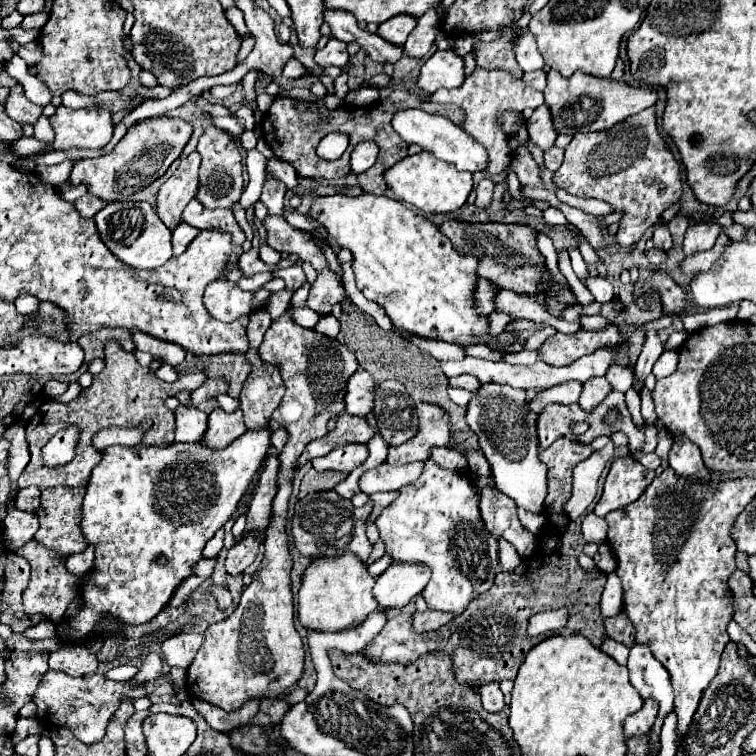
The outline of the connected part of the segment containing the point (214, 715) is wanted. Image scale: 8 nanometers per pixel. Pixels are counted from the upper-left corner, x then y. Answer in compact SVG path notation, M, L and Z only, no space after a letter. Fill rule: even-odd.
M253 698L246 703L246 705L242 705L242 709L240 711L234 711L234 713L226 713L224 709L218 709L218 707L214 707L214 705L210 705L210 703L204 703L204 701L194 701L194 705L196 705L196 709L198 709L198 713L206 719L206 723L210 725L210 727L214 727L216 731L222 731L222 733L228 733L230 729L234 729L234 727L240 727L240 725L246 725L246 723L250 723L252 721L252 717L258 713L258 709L260 709L260 699Z

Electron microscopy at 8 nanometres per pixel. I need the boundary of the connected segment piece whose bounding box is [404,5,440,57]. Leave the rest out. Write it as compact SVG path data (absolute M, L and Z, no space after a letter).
M438 5L429 9L418 21L416 29L410 33L404 44L404 53L410 57L424 57L432 47L437 34L440 32L438 16Z

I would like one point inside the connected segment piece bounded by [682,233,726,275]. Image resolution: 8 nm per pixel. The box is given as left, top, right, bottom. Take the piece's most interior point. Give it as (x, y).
(703, 261)

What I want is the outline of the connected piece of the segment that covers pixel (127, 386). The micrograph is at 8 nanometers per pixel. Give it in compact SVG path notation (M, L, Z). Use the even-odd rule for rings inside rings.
M120 349L112 355L106 355L104 371L94 375L94 381L88 389L84 389L70 403L56 403L52 399L44 401L40 405L38 413L26 425L26 439L30 443L32 459L30 459L28 467L24 469L24 473L20 475L18 487L22 489L22 487L36 485L40 489L48 489L54 487L54 485L66 485L66 487L76 487L76 485L84 487L84 485L88 485L94 465L102 459L102 453L96 451L91 443L92 435L96 431L100 431L102 427L112 427L112 425L134 427L138 423L148 423L150 431L146 433L144 443L148 443L148 445L170 445L174 441L174 413L168 411L168 407L164 405L164 399L176 395L182 389L194 391L204 381L206 381L206 373L198 371L198 373L182 375L174 383L166 383L166 381L160 381L150 367L142 367L136 361L134 353L126 353L126 351ZM64 425L78 425L82 429L80 441L76 448L76 456L66 465L50 469L42 461L42 447L50 441L50 437L54 437L54 433L62 431Z

